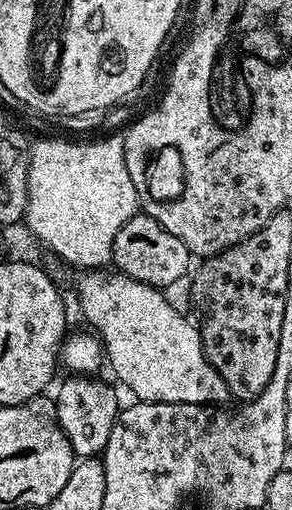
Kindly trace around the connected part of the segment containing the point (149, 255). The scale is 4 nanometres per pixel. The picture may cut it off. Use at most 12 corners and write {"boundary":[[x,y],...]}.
{"boundary":[[134,214],[116,232],[113,265],[149,286],[191,269],[184,240]]}

